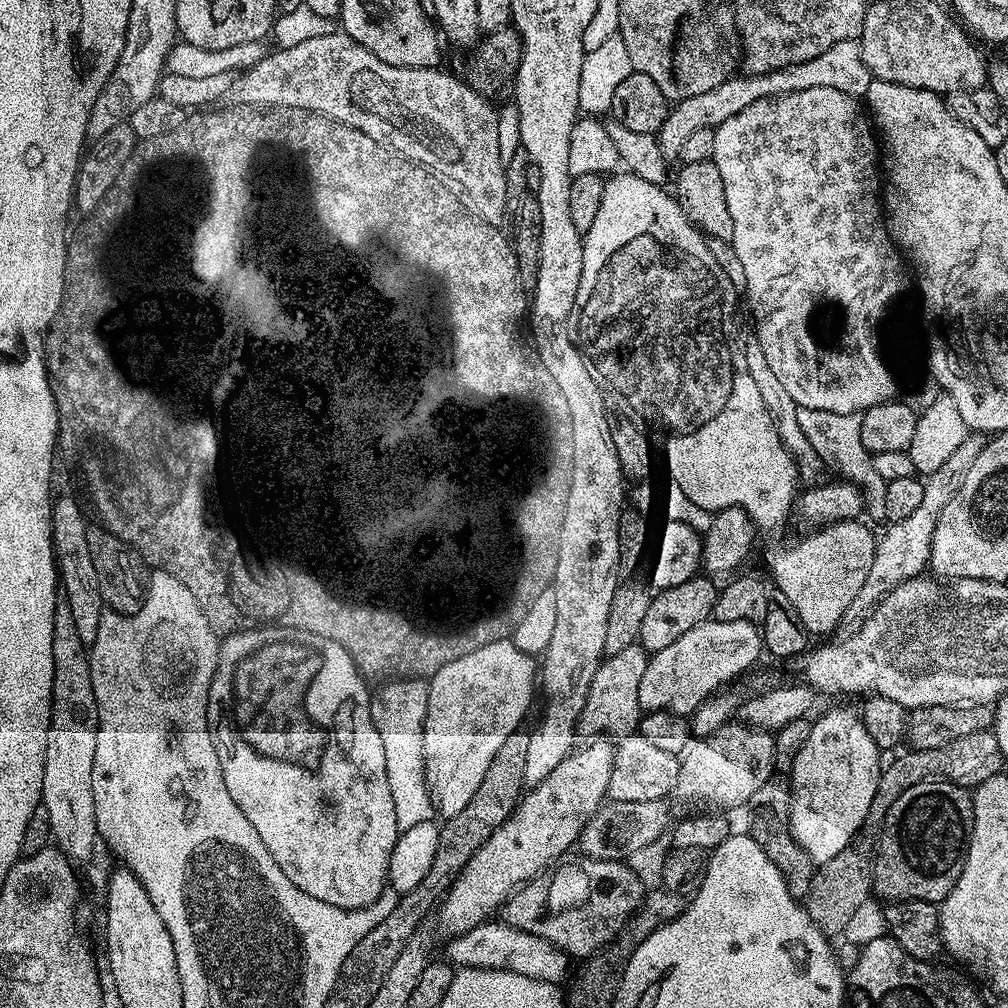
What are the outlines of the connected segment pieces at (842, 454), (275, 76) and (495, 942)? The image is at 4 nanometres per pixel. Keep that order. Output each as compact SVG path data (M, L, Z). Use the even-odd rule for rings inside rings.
M798 407L798 426L802 426L802 434L810 438L810 446L829 469L836 471L837 477L849 484L856 484L864 493L866 516L869 521L886 521L886 486L888 482L878 476L878 471L870 462L866 462L866 453L862 446L862 415L858 412L850 414L834 414L830 410L810 410Z
M343 30L307 39L290 49L269 51L254 67L247 68L232 81L230 96L237 105L249 108L301 108L329 116L339 124L362 130L407 159L427 166L458 190L463 203L479 219L493 226L503 225L510 197L507 194L505 166L499 162L497 109L464 83L459 75L443 72L443 67L407 68L382 62L366 46L354 42Z
M496 918L474 926L474 930L464 932L461 936L451 937L447 942L449 944L444 948L443 959L456 968L508 970L514 974L522 974L525 978L538 978L555 985L559 985L560 980L567 981L570 976L570 956L558 945Z

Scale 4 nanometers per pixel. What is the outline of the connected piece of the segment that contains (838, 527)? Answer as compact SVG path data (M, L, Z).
M855 519L825 524L819 530L809 531L809 536L794 541L789 548L780 548L768 556L775 591L790 598L790 606L798 610L798 618L802 618L802 626L806 626L810 634L832 632L841 627L850 602L854 602L862 582L866 582L878 536L867 528L867 523L860 523Z

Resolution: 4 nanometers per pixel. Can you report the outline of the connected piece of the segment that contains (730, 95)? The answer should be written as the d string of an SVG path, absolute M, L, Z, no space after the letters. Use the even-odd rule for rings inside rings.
M856 40L838 42L838 46L830 46L830 50L818 54L818 58L810 58L810 62L779 68L774 72L740 75L733 75L726 82L714 86L714 90L706 90L706 94L694 94L685 100L675 101L669 107L666 122L662 122L658 133L664 157L679 157L683 143L689 134L694 134L694 130L715 129L722 122L726 122L726 118L742 114L746 106L754 106L754 102L759 100L770 100L773 96L785 96L798 90L810 90L810 86L830 86L830 90L842 90L842 94L864 98L867 97L868 87L874 78L866 66Z

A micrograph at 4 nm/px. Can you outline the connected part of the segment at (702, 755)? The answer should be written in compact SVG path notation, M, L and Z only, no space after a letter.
M738 722L724 725L713 735L693 739L681 755L678 782L673 788L675 796L702 808L724 812L745 807L758 787L773 777L774 744L771 733Z

